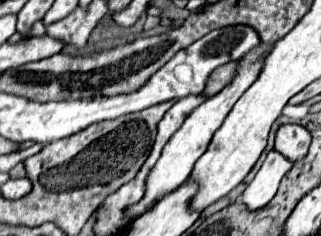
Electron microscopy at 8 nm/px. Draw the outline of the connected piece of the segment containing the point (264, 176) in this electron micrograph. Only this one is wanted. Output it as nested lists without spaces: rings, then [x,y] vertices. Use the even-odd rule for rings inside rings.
[[[270,150],[262,168],[256,172],[254,180],[242,192],[242,204],[254,212],[264,208],[276,194],[282,176],[292,168],[292,162],[282,158],[276,150]]]

